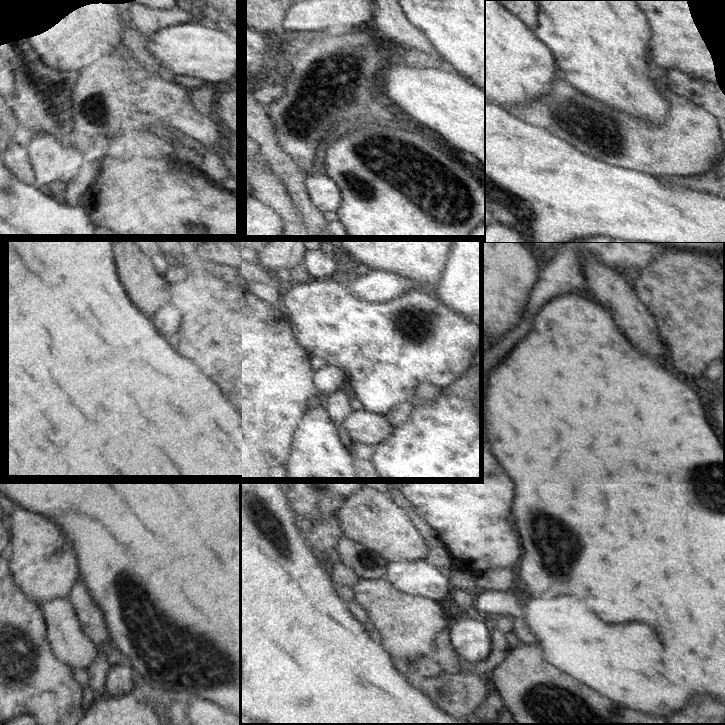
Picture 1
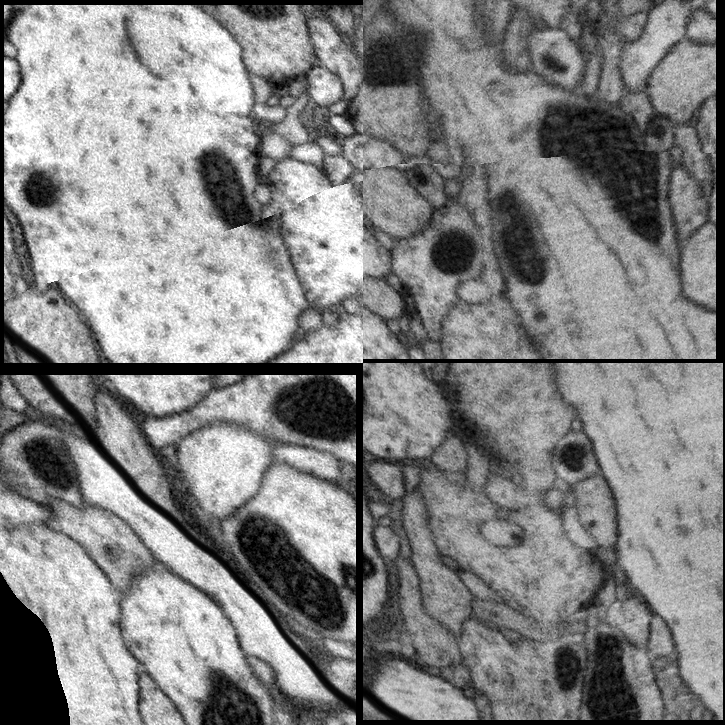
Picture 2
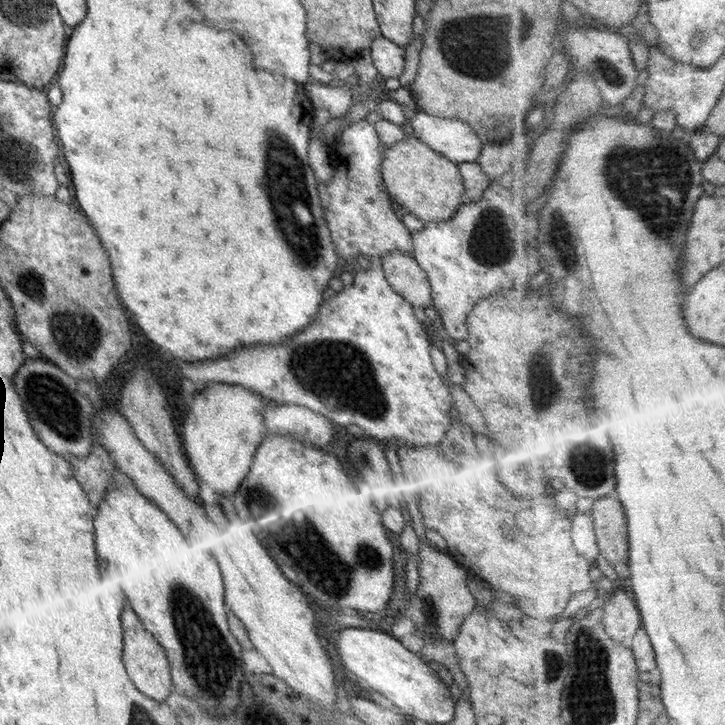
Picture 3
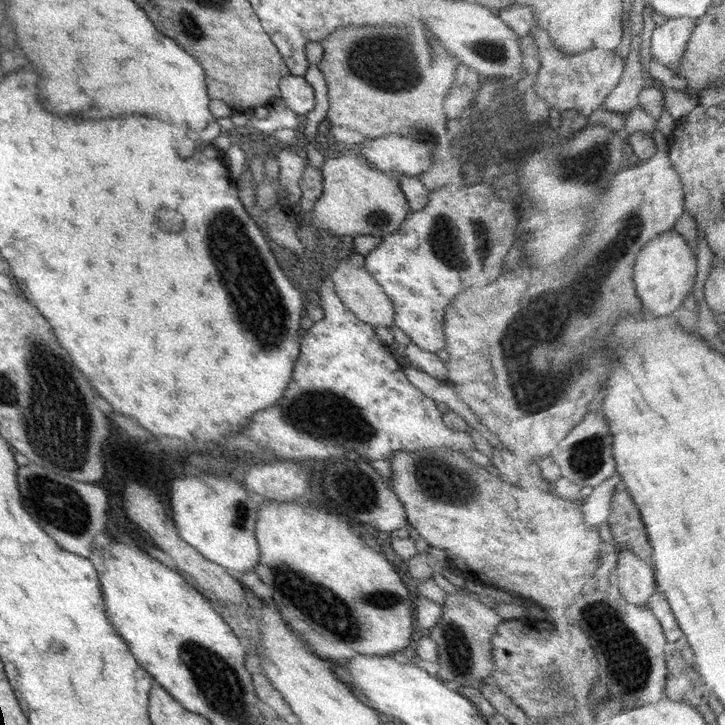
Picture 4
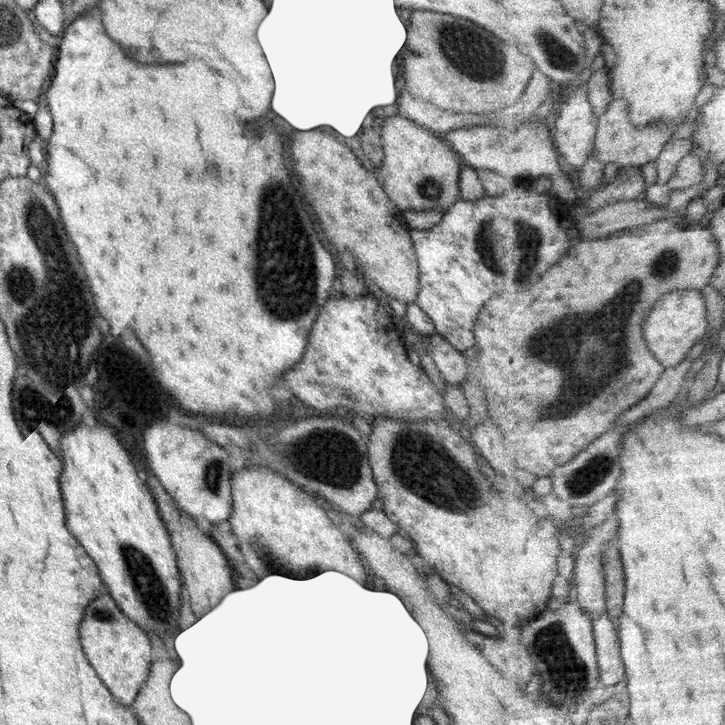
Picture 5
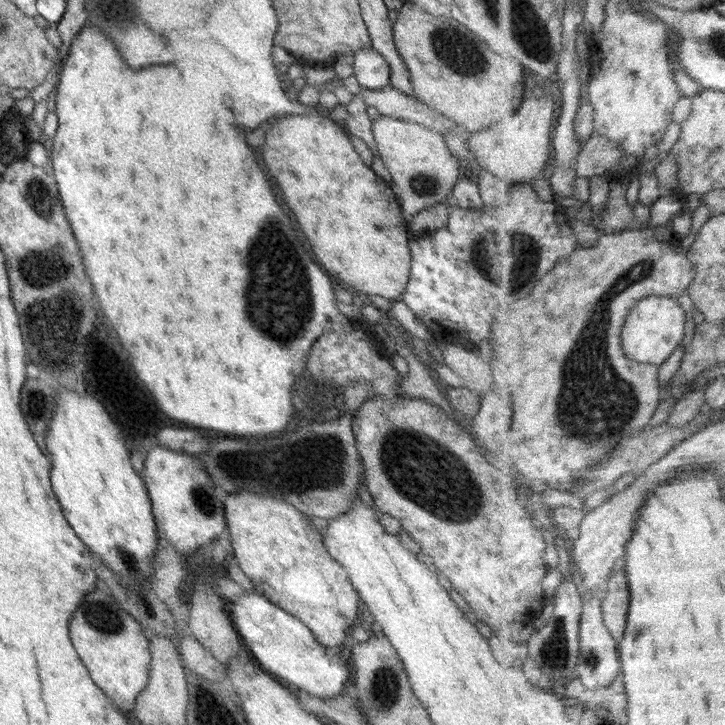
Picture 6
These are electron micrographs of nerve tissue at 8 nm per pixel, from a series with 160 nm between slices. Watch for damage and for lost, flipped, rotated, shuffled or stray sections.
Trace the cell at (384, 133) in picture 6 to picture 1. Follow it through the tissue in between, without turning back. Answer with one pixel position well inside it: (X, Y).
(369, 515)

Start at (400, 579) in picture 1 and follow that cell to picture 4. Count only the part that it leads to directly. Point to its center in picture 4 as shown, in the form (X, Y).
(396, 155)

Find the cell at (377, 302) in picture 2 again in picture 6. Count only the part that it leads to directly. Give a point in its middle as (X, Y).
(354, 224)

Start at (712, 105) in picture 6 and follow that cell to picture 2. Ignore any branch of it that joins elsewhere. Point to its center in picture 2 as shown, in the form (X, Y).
(705, 28)

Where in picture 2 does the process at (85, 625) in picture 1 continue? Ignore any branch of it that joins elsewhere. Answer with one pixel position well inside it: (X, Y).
(690, 207)

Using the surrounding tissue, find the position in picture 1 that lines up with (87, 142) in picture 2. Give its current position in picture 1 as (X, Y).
(691, 539)

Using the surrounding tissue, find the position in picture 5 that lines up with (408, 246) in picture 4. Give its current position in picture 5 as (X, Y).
(450, 238)

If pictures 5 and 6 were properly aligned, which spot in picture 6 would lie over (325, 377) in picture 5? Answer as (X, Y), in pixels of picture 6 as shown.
(320, 384)

